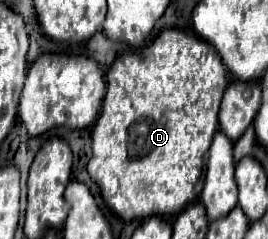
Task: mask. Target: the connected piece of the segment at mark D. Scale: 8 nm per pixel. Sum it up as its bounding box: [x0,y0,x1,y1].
[86,28,228,220]

